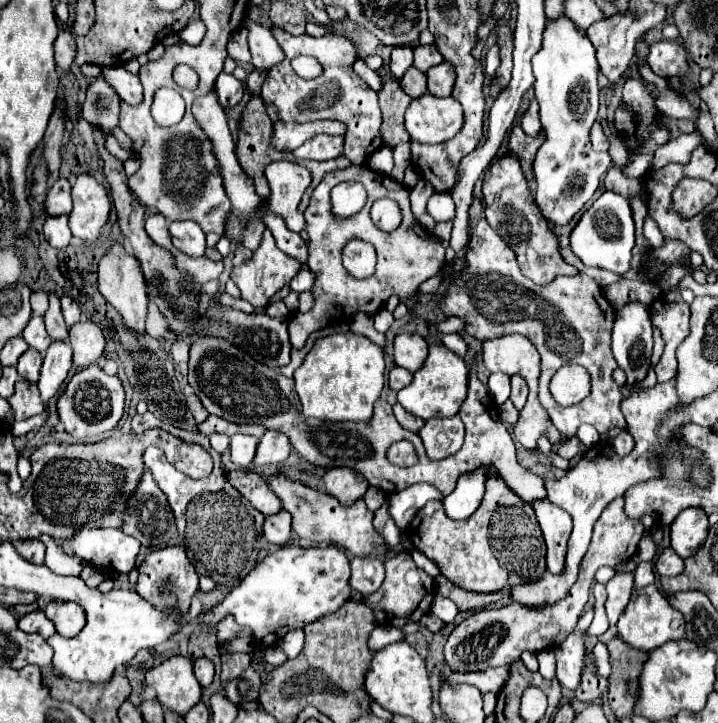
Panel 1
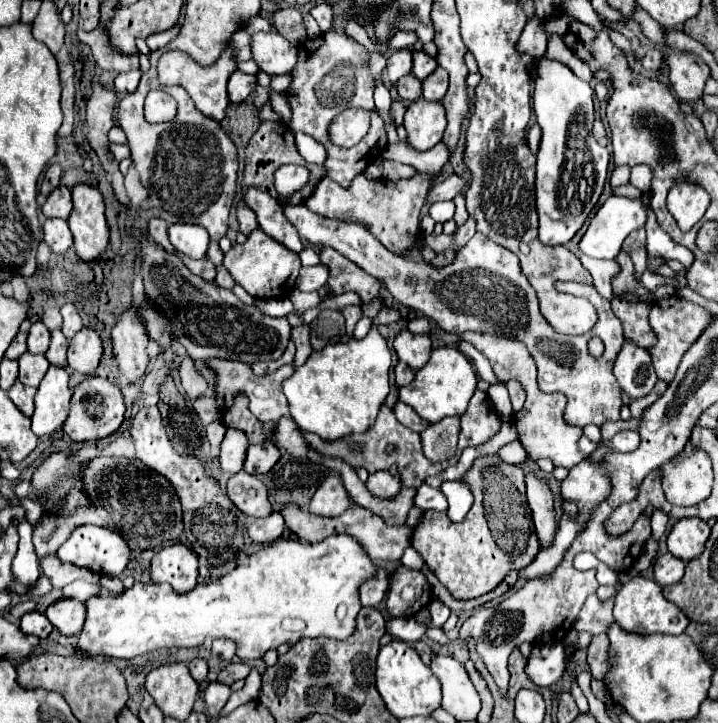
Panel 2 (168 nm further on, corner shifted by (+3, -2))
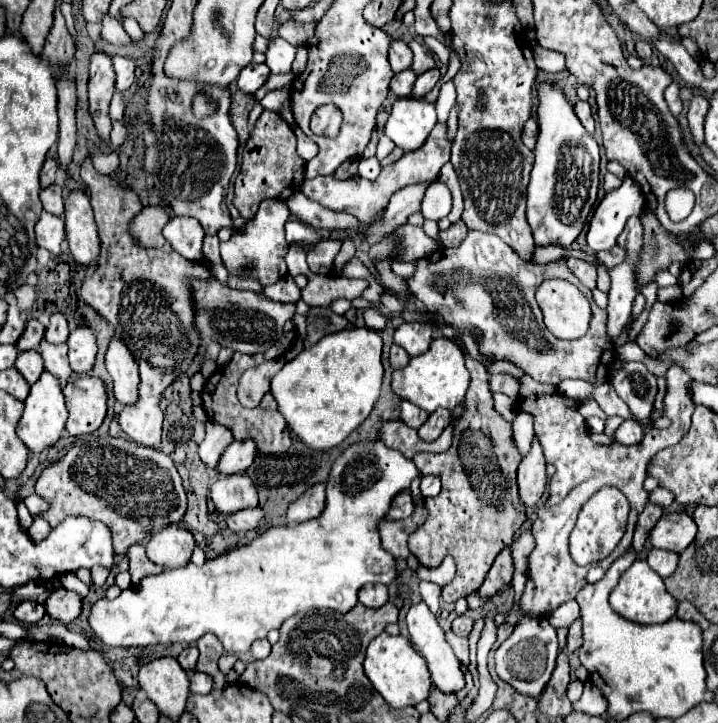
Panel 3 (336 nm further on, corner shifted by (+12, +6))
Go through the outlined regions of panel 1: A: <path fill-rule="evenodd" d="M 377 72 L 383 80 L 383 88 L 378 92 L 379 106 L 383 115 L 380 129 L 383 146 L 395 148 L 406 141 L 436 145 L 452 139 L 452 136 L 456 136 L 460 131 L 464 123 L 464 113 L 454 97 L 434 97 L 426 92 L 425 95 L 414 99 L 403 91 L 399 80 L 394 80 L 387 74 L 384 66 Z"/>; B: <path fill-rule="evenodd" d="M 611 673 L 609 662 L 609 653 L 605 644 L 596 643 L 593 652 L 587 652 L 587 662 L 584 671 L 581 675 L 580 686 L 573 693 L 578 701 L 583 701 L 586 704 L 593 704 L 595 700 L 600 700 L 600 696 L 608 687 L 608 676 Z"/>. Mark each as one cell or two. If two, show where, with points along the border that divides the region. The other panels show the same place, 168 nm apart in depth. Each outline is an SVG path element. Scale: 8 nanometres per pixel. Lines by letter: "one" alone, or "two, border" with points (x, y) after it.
A: two, border (412, 98), (404, 113), (404, 126), (411, 140)
B: two, border (592, 653), (595, 672), (606, 678)

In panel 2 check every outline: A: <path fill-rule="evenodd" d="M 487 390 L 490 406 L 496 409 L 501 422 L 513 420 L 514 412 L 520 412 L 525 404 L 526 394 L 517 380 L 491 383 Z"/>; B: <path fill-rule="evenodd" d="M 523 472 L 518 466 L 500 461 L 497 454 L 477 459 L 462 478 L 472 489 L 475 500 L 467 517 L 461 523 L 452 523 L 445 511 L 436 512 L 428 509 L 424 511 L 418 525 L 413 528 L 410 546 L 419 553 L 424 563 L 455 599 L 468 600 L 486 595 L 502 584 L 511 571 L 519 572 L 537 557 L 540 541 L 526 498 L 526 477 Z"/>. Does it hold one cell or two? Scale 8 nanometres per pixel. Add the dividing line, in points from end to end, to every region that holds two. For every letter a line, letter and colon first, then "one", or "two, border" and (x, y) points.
A: two, border (506, 382), (509, 402), (514, 411)
B: one

